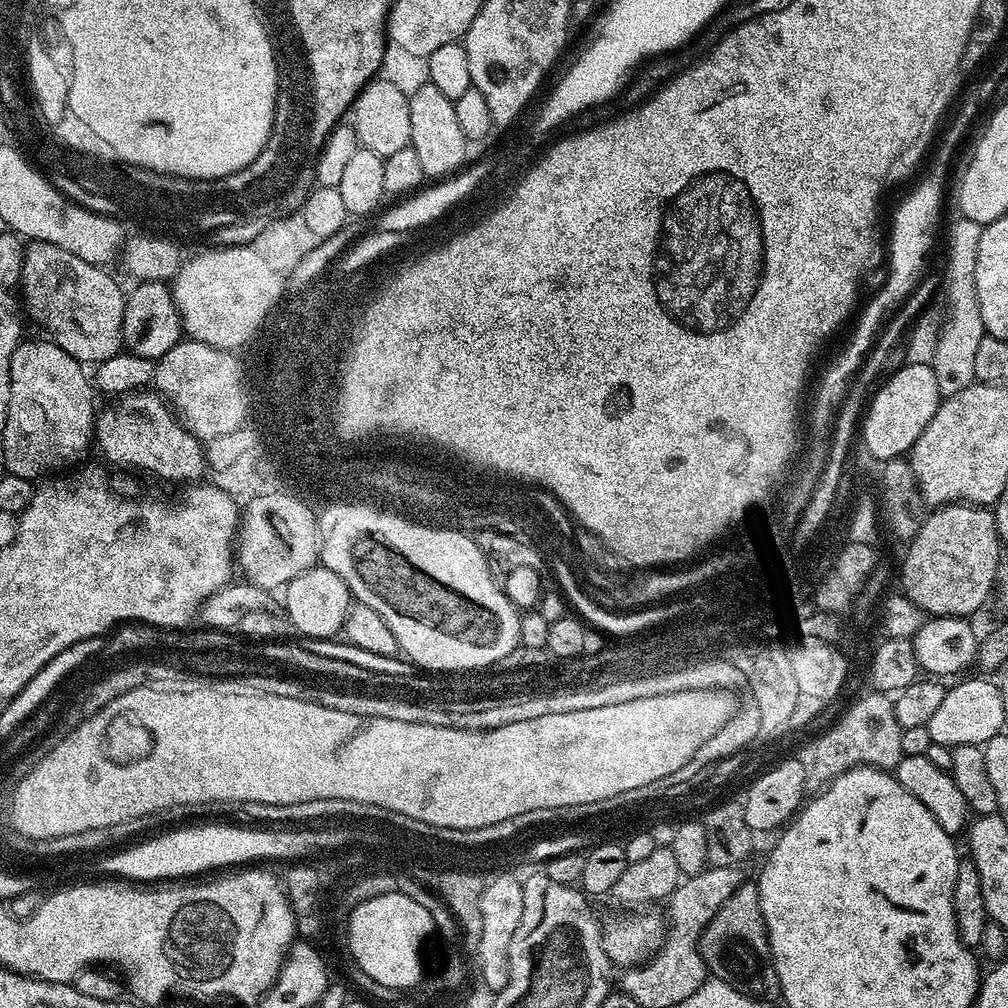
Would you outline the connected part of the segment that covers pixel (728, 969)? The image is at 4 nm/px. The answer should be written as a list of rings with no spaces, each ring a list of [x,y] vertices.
[[[755,883],[741,884],[720,907],[718,914],[710,918],[706,930],[700,936],[700,953],[715,979],[724,980],[738,991],[747,992],[749,996],[780,996],[780,983],[768,941],[768,927],[760,905],[760,889]]]

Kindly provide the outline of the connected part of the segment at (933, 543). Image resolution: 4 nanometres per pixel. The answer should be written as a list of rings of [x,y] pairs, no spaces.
[[[967,502],[933,507],[900,564],[902,593],[929,617],[972,618],[997,587],[1002,572],[1000,547],[996,513],[991,507]]]

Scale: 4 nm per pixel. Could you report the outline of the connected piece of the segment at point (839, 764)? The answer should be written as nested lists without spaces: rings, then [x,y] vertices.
[[[868,690],[861,700],[856,700],[821,736],[816,736],[798,753],[804,768],[806,788],[815,794],[825,787],[835,776],[841,776],[851,768],[883,768],[894,770],[902,759],[902,734],[891,695]]]

